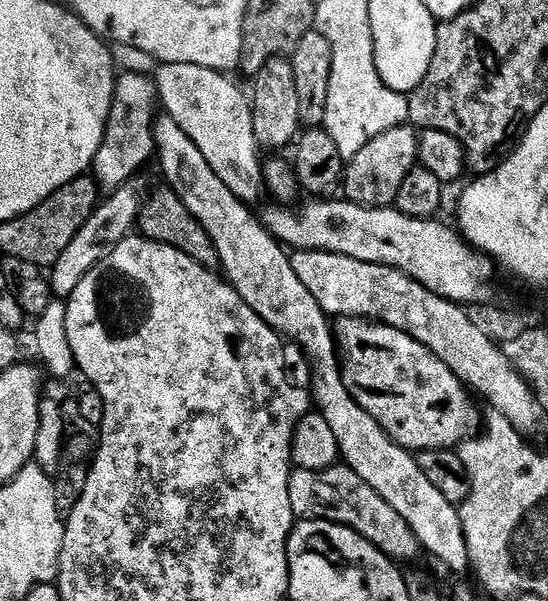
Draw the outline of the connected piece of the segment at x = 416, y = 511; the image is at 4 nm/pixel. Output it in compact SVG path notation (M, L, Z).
M168 115L158 116L153 127L153 138L157 143L155 157L156 160L161 160L161 169L165 172L166 179L169 180L166 181L168 188L175 190L195 220L208 231L209 238L217 248L221 269L229 284L268 325L281 334L282 338L290 342L293 340L313 360L311 395L316 410L323 415L335 434L341 451L340 458L344 464L351 471L355 471L355 475L359 475L363 483L371 483L371 487L375 487L375 491L379 491L379 495L383 495L383 499L387 499L387 503L391 503L391 507L395 507L395 511L399 511L399 515L407 519L411 531L415 531L417 542L426 554L429 552L431 556L438 557L447 568L454 569L457 573L463 572L464 569L466 572L470 568L469 552L467 551L467 539L463 535L458 506L447 503L447 499L443 499L442 493L432 485L431 479L427 479L427 475L419 471L416 456L410 450L404 449L402 445L394 443L383 431L383 427L379 427L379 423L375 423L375 419L371 419L371 415L367 415L367 411L359 407L359 403L345 386L334 326L330 318L322 311L315 295L311 295L311 291L303 285L299 275L295 273L295 267L286 246L282 245L277 238L272 237L261 224L258 214L256 212L253 214L254 210L240 201L223 183L223 180L219 179L219 175L211 169L211 165L203 157L203 152L199 151L199 147L188 137L187 132L183 131L175 119Z

